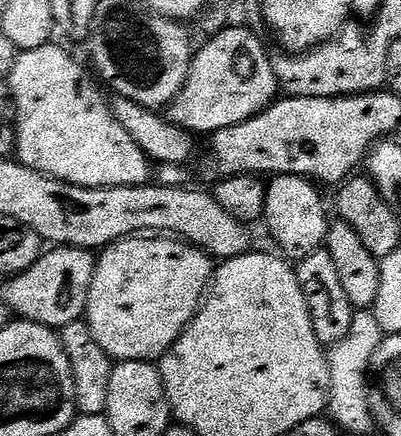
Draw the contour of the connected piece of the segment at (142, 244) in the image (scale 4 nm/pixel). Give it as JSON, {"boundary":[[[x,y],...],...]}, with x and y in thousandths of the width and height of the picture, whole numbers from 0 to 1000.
{"boundary":[[[342,537],[292,560],[274,560],[239,587],[239,617],[224,647],[224,674],[214,709],[214,739],[254,803],[282,828],[397,828],[429,789],[469,755],[469,741],[489,727],[534,631],[531,589],[501,569],[464,560],[446,546],[401,546],[397,539]]]}

